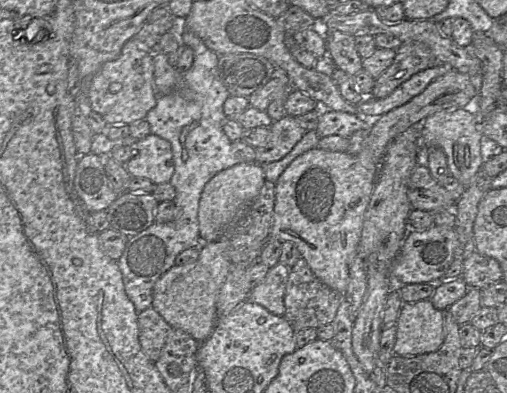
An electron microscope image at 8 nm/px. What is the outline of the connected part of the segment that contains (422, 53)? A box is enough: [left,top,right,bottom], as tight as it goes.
[371,42,439,99]

